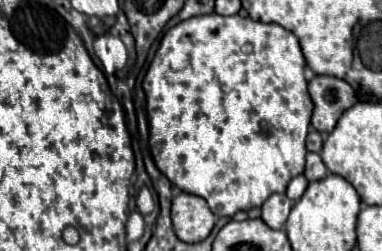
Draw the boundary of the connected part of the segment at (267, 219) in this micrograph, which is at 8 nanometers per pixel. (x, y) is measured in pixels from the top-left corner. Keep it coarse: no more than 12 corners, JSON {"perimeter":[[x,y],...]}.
{"perimeter":[[284,193],[262,205],[262,221],[282,229],[294,203]]}

